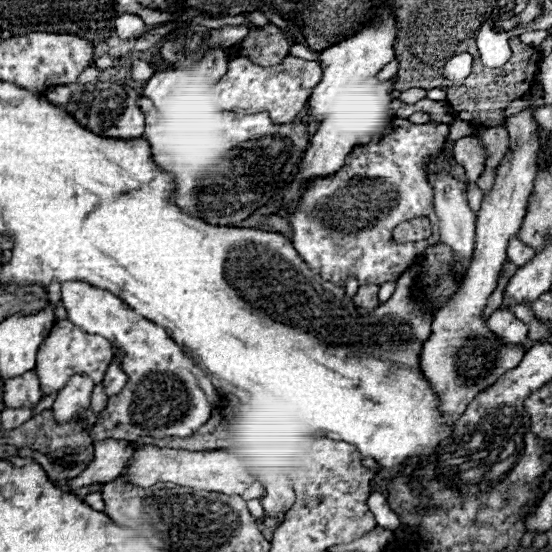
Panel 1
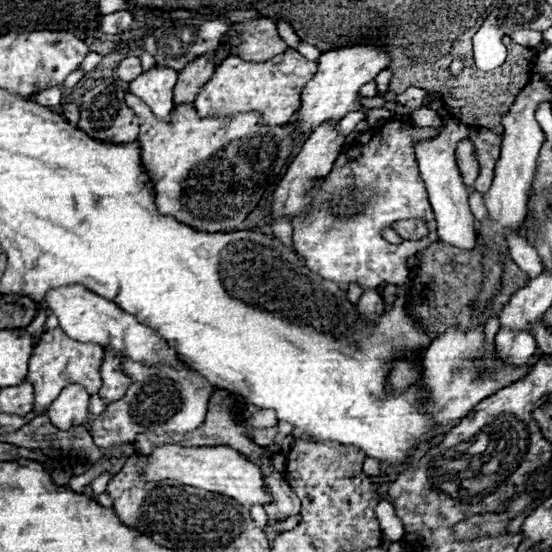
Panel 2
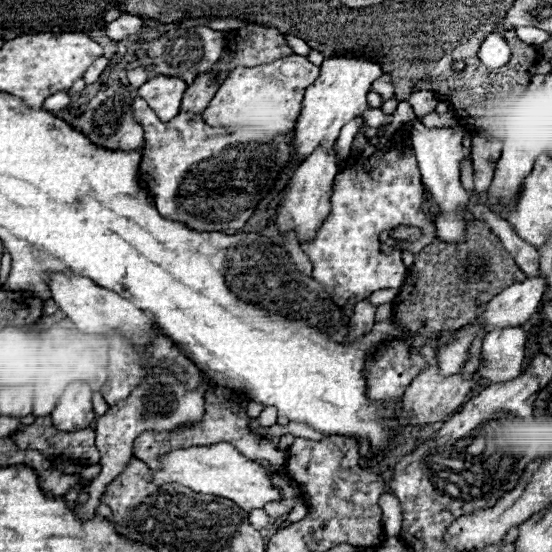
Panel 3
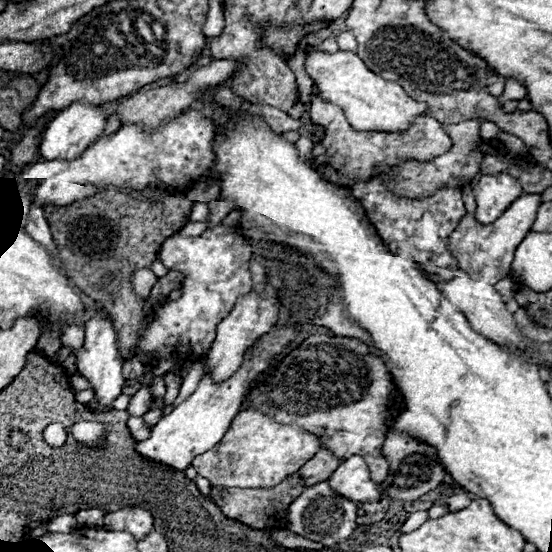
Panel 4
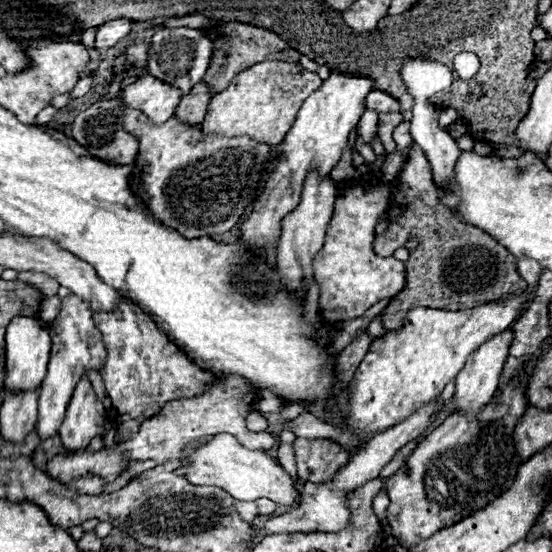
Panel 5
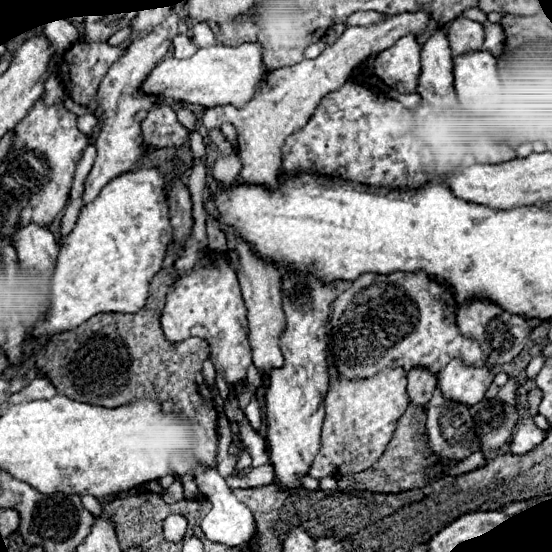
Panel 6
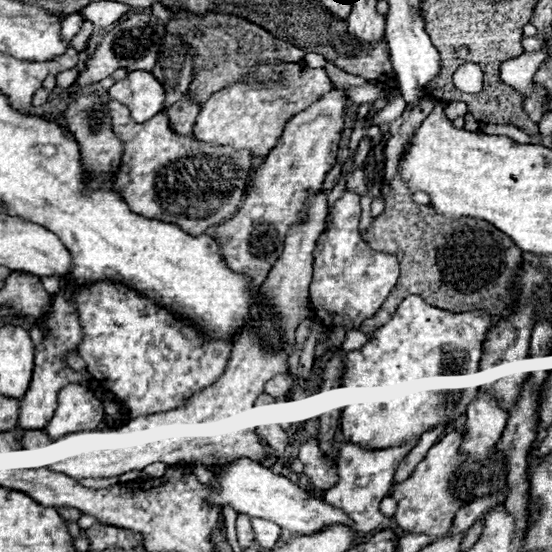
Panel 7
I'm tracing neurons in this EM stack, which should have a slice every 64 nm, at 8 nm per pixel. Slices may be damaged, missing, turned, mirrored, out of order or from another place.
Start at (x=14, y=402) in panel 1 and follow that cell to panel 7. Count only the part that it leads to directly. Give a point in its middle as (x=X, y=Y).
(x=0, y=414)

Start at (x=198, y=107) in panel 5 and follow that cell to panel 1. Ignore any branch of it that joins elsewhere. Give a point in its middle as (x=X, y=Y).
(x=212, y=66)

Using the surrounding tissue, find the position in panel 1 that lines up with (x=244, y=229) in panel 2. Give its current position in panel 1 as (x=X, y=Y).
(x=248, y=228)

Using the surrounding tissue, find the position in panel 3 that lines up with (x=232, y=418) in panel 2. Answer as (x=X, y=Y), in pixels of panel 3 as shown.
(x=231, y=418)

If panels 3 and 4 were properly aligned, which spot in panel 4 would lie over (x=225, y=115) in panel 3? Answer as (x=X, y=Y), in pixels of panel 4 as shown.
(x=295, y=447)

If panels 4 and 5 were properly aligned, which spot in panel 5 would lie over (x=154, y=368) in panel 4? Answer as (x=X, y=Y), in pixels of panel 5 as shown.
(x=384, y=158)

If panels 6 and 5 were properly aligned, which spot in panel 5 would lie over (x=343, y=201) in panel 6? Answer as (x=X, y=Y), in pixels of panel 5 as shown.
(x=178, y=317)

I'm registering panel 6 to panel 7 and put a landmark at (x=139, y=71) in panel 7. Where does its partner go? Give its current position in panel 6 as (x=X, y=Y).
(x=478, y=397)

